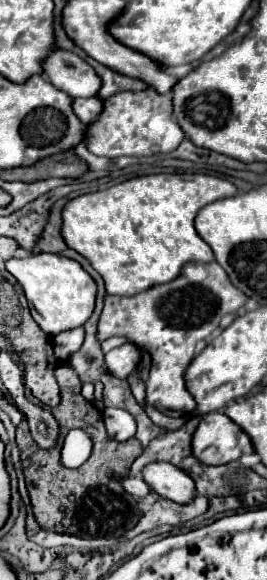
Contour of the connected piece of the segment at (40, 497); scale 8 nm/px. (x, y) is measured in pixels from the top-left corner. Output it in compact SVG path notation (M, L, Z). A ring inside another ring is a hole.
M67 364L59 366L55 370L55 378L61 388L61 404L57 408L49 408L39 402L39 406L49 410L59 422L61 436L57 444L51 450L43 450L31 438L27 420L21 420L17 426L17 446L21 452L21 464L27 482L27 492L31 496L33 514L41 524L41 528L51 532L77 534L81 538L101 538L101 536L119 538L123 532L131 530L141 516L137 502L133 498L127 498L125 490L121 488L121 478L129 472L131 462L143 452L143 446L139 444L137 438L129 438L127 442L117 442L107 436L99 408L81 396L81 380L71 366ZM65 428L83 428L93 440L93 452L89 460L75 470L63 468L59 462Z

